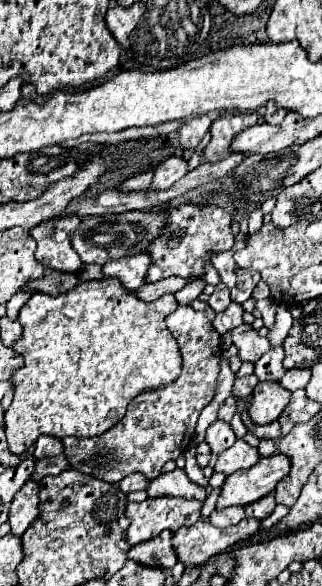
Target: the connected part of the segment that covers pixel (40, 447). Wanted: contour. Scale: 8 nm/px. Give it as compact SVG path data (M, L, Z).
M44 435L36 441L36 451L34 451L34 457L36 459L46 459L46 457L54 457L54 455L60 455L64 449L62 449L62 443L58 437L50 437L50 435Z

